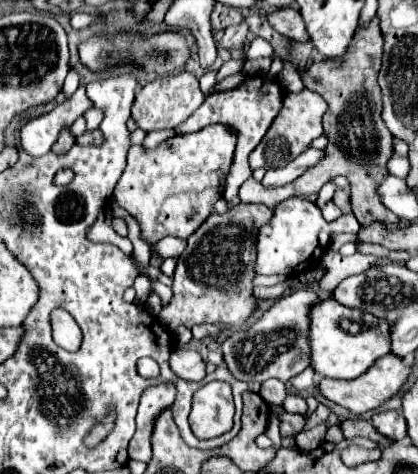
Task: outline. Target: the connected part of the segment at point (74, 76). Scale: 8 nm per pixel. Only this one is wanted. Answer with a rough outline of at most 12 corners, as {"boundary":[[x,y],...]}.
{"boundary":[[70,69],[64,81],[64,97],[78,89],[78,73]]}

